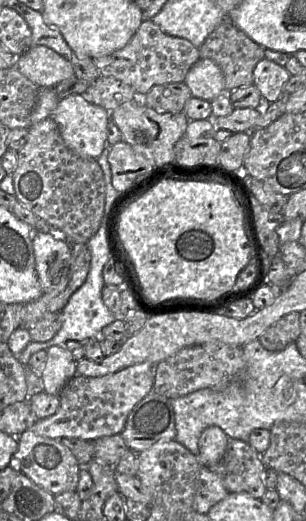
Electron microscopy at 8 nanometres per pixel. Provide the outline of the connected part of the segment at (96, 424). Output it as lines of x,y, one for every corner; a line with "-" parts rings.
143,362
101,377
74,376
59,394
60,406
57,412
38,420
29,430
54,440
79,438
95,441
120,434
131,410
152,392
155,365

